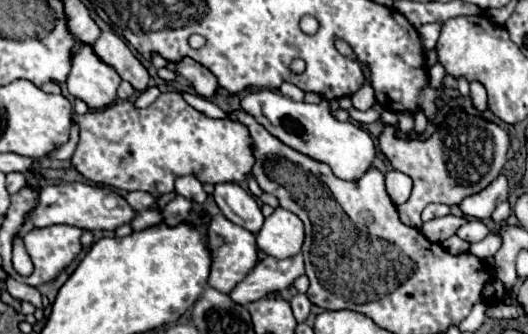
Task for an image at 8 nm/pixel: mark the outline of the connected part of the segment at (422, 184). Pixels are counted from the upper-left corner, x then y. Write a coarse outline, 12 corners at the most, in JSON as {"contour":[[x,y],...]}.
{"contour":[[453,109],[429,139],[385,125],[379,149],[413,179],[399,205],[459,205],[507,161],[509,135]]}

